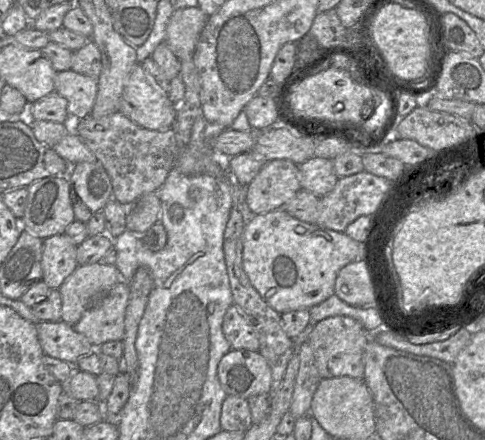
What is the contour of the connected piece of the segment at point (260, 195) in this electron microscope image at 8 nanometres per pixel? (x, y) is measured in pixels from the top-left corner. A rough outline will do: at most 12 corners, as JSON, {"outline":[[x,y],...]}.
{"outline":[[268,161],[247,186],[254,214],[282,207],[302,189],[299,166]]}

